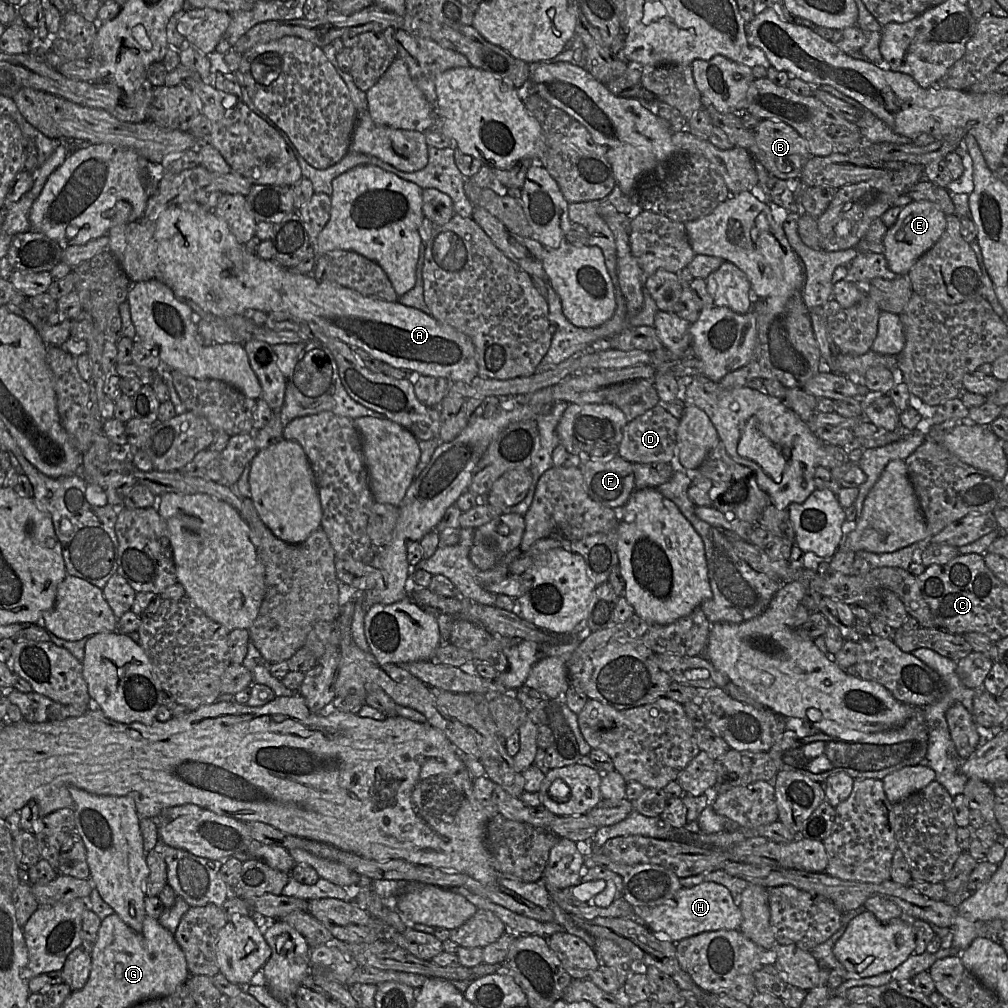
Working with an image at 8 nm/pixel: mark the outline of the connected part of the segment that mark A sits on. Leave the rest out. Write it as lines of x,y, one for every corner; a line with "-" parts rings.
126,200
116,202
115,216
106,235
109,238
108,251
115,256
133,283
158,280
170,287
179,298
190,299
218,317
248,314
247,311
286,312
316,324
324,333
352,348
365,350
374,358
414,375
443,377
452,383
470,381
478,375
475,347
467,335
418,309
366,296
332,281
317,280
312,274
301,274
285,268
274,259
261,259
248,252
213,211
197,203
171,205
155,219
132,222
128,220
131,209
131,204

